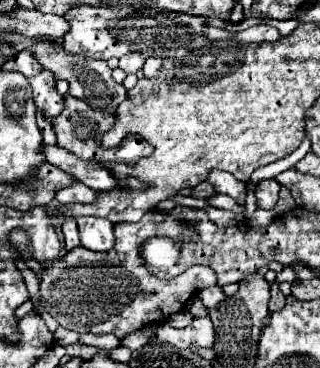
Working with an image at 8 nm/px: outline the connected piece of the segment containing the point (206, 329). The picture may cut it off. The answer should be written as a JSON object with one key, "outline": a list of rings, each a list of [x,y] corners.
{"outline":[[[195,317],[191,321],[189,327],[185,329],[173,329],[167,323],[159,325],[155,331],[159,341],[165,341],[173,347],[213,347],[215,341],[215,331],[213,331],[213,323],[209,317]]]}

